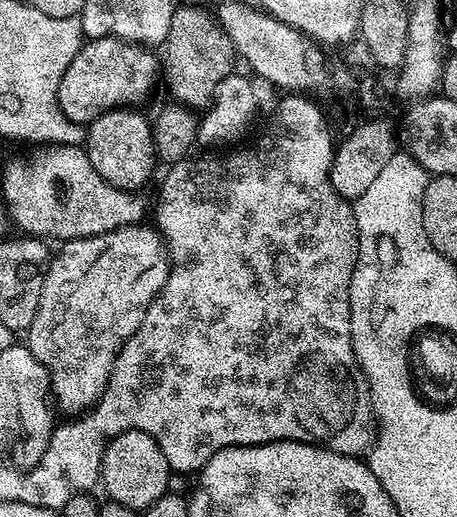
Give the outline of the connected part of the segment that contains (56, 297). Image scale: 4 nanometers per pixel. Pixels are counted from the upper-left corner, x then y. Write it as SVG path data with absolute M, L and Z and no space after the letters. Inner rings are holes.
M137 225L134 227L119 227L113 231L107 231L101 235L94 237L86 237L85 239L70 239L63 244L64 247L60 252L51 256L48 272L46 273L46 281L42 285L42 301L38 305L38 313L34 317L34 321L26 332L26 345L30 349L30 353L34 353L34 357L38 357L38 361L48 371L48 381L50 384L50 399L54 404L57 412L65 411L65 416L80 417L92 410L96 403L102 397L102 393L108 387L110 381L110 373L114 369L114 361L118 357L118 353L124 347L124 340L138 329L138 325L142 325L142 317L146 313L146 309L151 305L153 297L160 292L162 285L168 276L168 253L166 244L160 238L160 232L155 226Z

